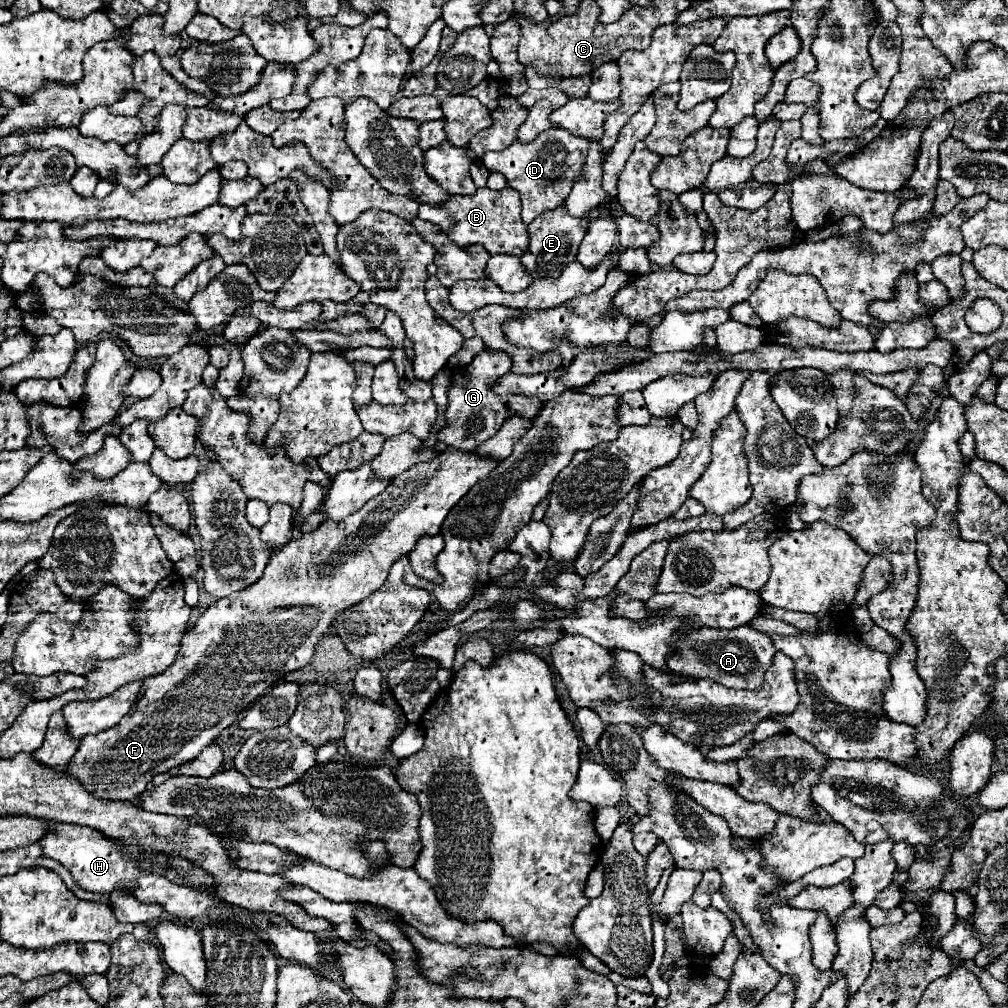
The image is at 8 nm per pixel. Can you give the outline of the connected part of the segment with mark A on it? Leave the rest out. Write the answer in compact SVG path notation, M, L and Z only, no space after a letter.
M740 626L740 628L730 628L730 630L698 630L698 634L686 634L682 638L682 656L678 654L676 658L670 658L670 668L678 670L680 674L690 674L690 678L712 678L718 684L724 684L728 688L760 688L764 684L764 674L772 666L772 656L774 656L774 642L768 634L754 630L752 626Z

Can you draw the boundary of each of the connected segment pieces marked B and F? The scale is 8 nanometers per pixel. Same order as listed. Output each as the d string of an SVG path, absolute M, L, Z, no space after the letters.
M506 186L502 190L478 188L472 196L450 196L440 204L420 204L418 218L434 222L442 228L442 232L458 246L480 244L492 256L494 254L510 254L522 256L528 246L526 224L520 218L520 194Z
M442 446L438 458L414 464L400 476L392 478L388 488L368 500L354 516L340 522L326 520L316 530L290 540L274 552L274 558L270 558L262 578L254 582L254 586L220 598L202 612L198 622L184 632L180 652L172 666L142 682L134 706L120 724L100 734L80 738L80 746L64 772L84 784L84 788L98 800L134 802L138 794L148 788L154 774L172 770L196 758L220 736L222 730L234 724L256 698L266 694L280 676L306 666L314 654L314 646L328 632L334 618L378 590L384 584L390 566L402 554L408 554L420 538L440 534L440 526L450 508L480 478L486 478L494 466L498 466L498 462L474 458L474 452L458 452Z

